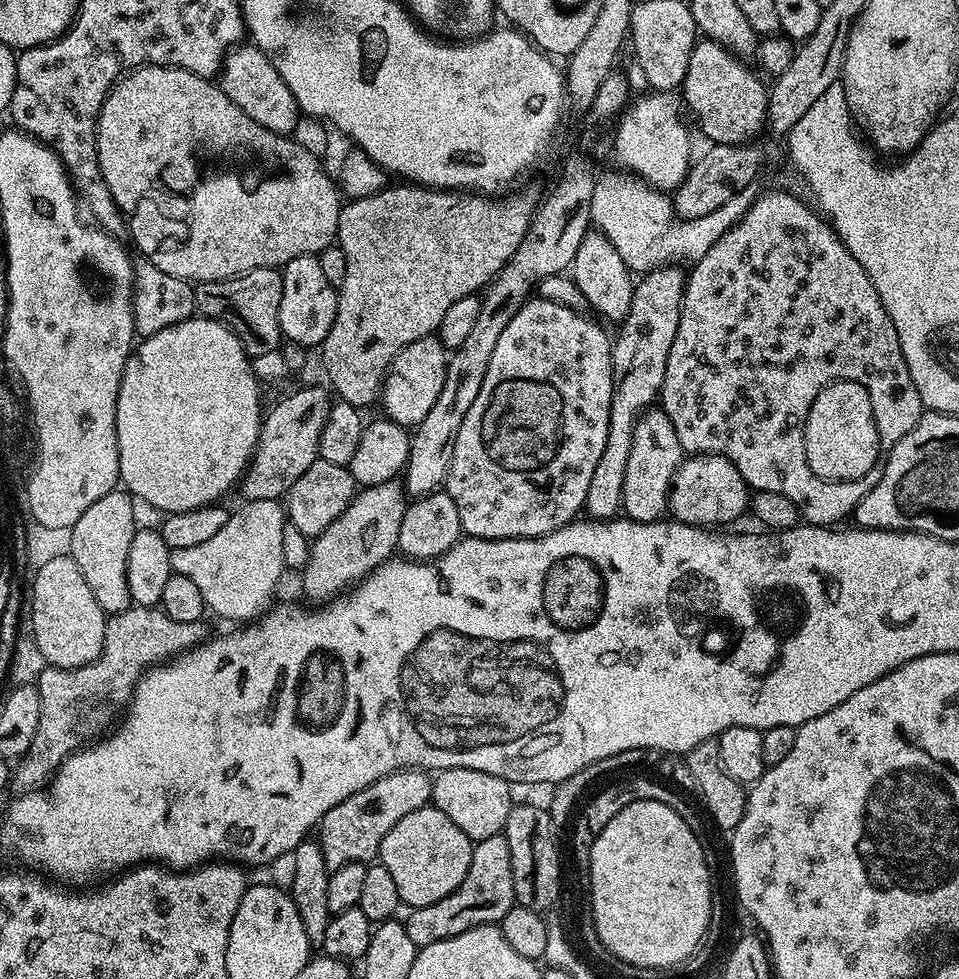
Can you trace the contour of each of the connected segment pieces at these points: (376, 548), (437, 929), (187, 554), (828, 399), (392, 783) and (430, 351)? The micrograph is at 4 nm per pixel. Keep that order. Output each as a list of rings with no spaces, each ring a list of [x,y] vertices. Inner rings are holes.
[[[394,479],[378,486],[360,488],[350,506],[346,506],[346,510],[338,518],[334,518],[334,522],[326,530],[322,530],[322,534],[315,536],[311,541],[309,554],[303,561],[304,573],[300,576],[300,588],[304,591],[305,601],[330,602],[343,596],[349,588],[355,588],[365,576],[369,576],[379,564],[393,559],[397,551],[398,530],[402,530],[402,514],[410,503],[409,497],[404,497],[404,488],[400,483],[399,479]]]
[[[501,834],[485,840],[475,841],[470,870],[466,878],[446,898],[434,902],[430,906],[413,908],[403,921],[406,934],[410,934],[416,949],[434,946],[434,942],[442,942],[446,938],[454,938],[458,934],[466,934],[466,930],[474,930],[483,924],[499,925],[500,919],[516,904],[514,894],[514,874],[510,870],[510,846],[506,846],[506,838]]]
[[[279,499],[277,500],[250,500],[241,503],[241,508],[237,512],[233,511],[228,517],[226,526],[222,526],[222,530],[218,530],[218,534],[212,535],[206,542],[201,542],[198,546],[182,546],[181,548],[173,548],[170,554],[170,566],[173,572],[182,574],[185,578],[190,578],[190,582],[194,582],[194,586],[198,586],[199,593],[204,599],[205,609],[209,613],[212,612],[216,616],[221,616],[224,620],[244,620],[240,622],[252,622],[264,615],[269,608],[273,607],[274,599],[272,595],[276,592],[276,587],[280,584],[280,579],[284,576],[284,564],[286,564],[286,557],[282,554],[282,528],[286,521],[286,508]]]
[[[836,380],[823,388],[804,423],[804,449],[810,470],[823,480],[861,480],[877,467],[882,449],[866,386],[853,380]]]
[[[399,768],[397,772],[378,778],[366,790],[358,790],[358,794],[350,794],[346,802],[338,802],[334,810],[325,814],[318,825],[318,843],[324,865],[329,872],[338,870],[338,866],[346,866],[350,862],[372,862],[379,857],[382,838],[406,818],[406,814],[414,814],[414,810],[429,807],[432,799],[432,776],[418,768]]]
[[[433,334],[422,338],[418,342],[410,342],[410,346],[403,348],[388,367],[384,377],[382,389],[383,415],[396,424],[415,426],[426,418],[430,406],[442,391],[442,382],[446,378],[446,366],[450,352],[440,341],[439,335]]]

